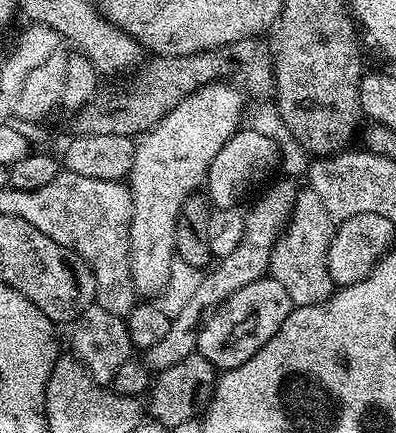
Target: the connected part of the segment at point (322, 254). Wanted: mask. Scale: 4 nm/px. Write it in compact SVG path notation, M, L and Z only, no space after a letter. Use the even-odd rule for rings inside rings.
M321 204L296 205L286 232L272 247L270 275L285 285L292 307L313 306L330 301L337 287L328 268L328 251L337 229L333 216Z

